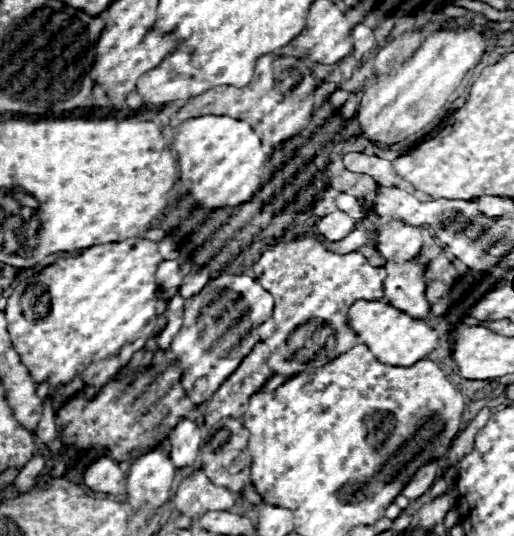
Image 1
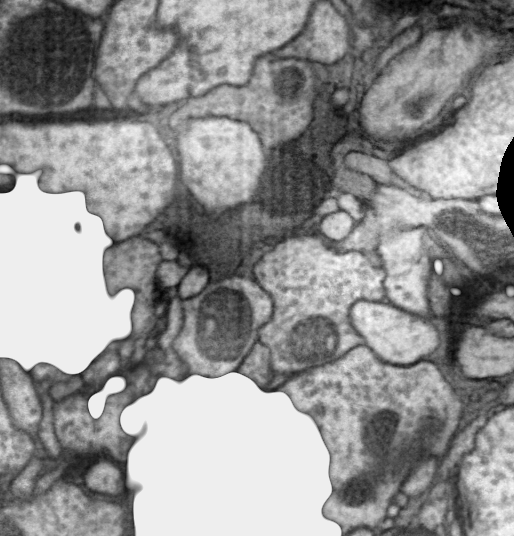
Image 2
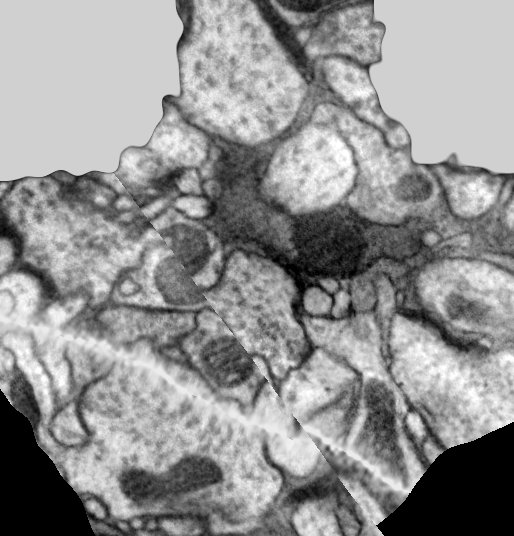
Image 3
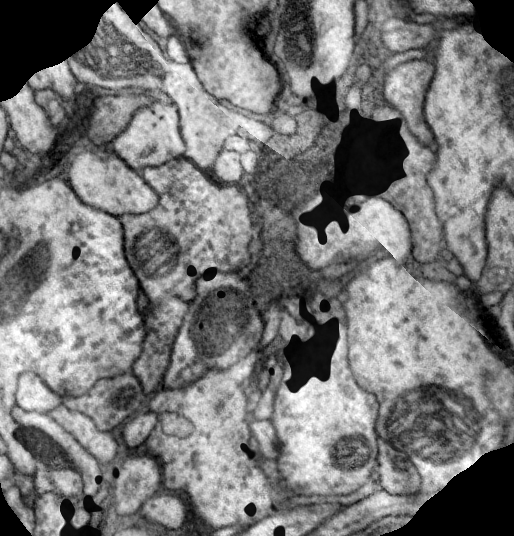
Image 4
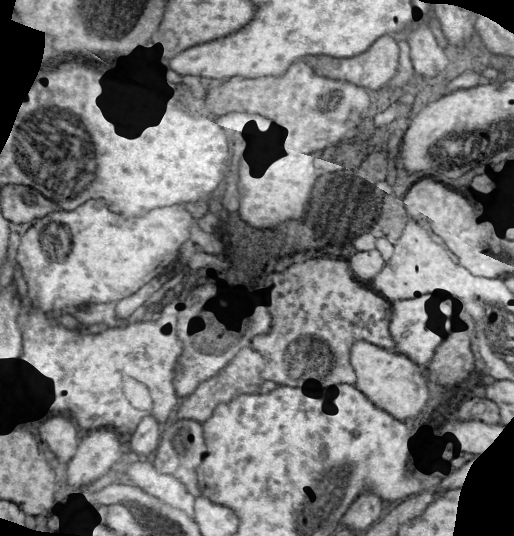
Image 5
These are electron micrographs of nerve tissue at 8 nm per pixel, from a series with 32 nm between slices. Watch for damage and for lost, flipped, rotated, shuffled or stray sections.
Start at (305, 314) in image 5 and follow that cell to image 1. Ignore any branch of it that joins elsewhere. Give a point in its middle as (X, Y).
(313, 290)

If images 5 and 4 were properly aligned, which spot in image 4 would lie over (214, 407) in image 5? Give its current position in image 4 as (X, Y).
(141, 356)

